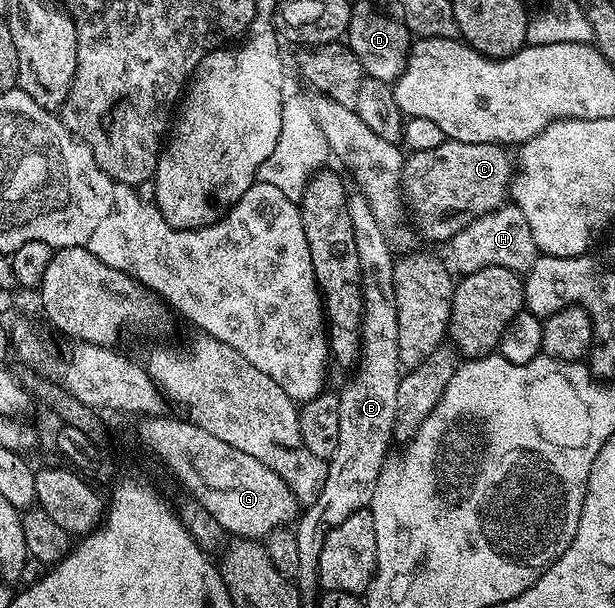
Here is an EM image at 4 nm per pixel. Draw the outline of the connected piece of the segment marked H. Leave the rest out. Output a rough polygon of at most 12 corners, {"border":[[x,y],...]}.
{"border":[[512,202],[453,236],[461,274],[503,266],[524,274],[539,255]]}

